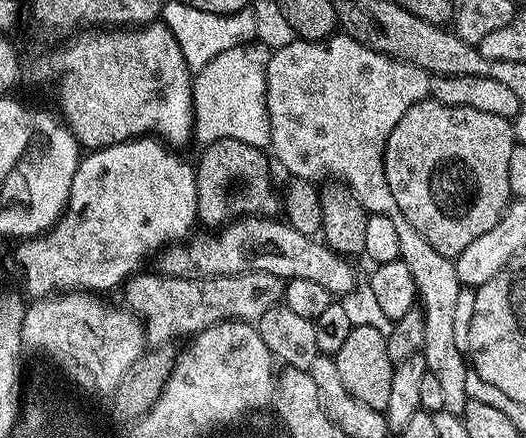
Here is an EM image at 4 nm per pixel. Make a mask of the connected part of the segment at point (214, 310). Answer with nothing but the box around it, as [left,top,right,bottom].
[122,271,285,347]

